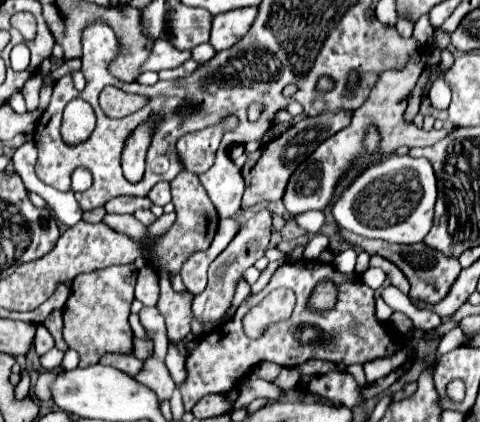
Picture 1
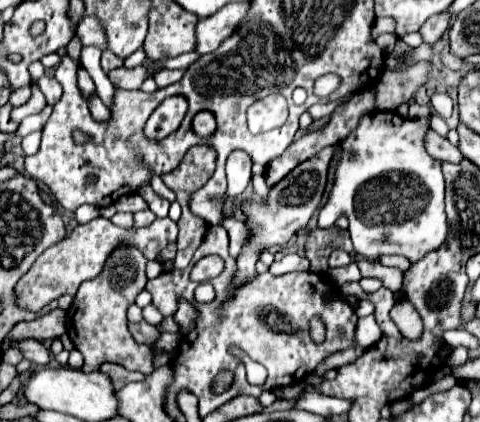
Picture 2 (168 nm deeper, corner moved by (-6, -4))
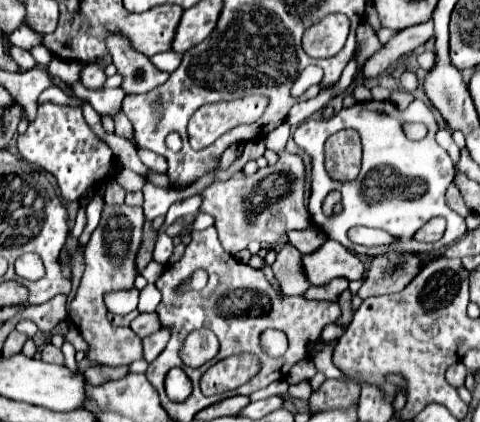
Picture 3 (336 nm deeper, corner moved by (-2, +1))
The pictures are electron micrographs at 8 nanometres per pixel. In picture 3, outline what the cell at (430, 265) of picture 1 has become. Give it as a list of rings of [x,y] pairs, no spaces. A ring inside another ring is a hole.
[[[302,229],[302,231],[288,231],[288,239],[290,243],[300,251],[300,253],[312,253],[316,251],[326,237],[322,237],[320,231],[316,229]]]

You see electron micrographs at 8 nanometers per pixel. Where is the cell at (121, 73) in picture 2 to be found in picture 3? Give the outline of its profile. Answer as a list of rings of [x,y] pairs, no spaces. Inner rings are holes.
[[[86,65],[80,71],[80,81],[88,89],[100,89],[102,83],[106,81],[106,75],[104,75],[104,71],[98,65]]]

